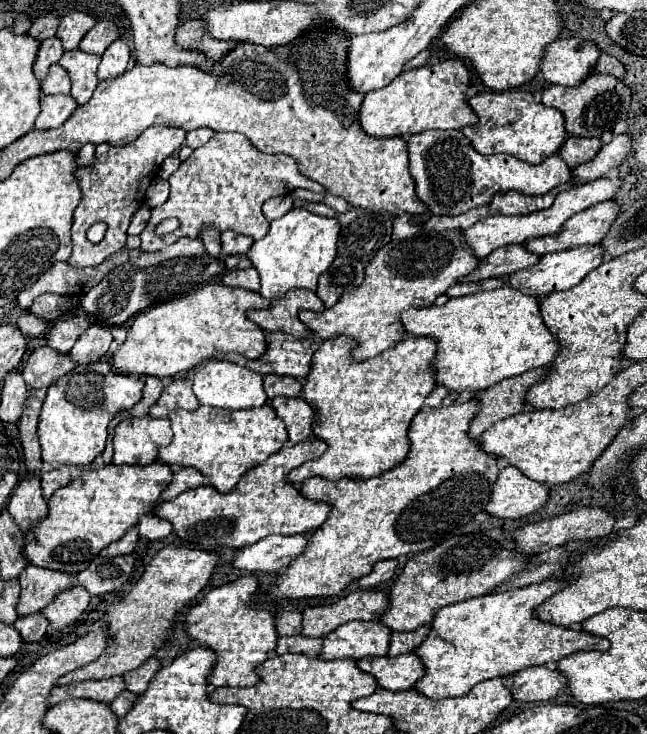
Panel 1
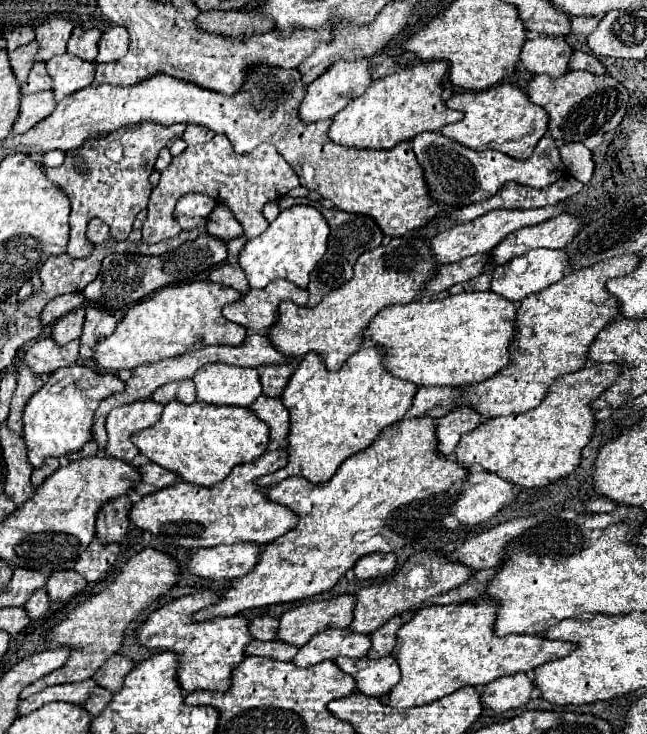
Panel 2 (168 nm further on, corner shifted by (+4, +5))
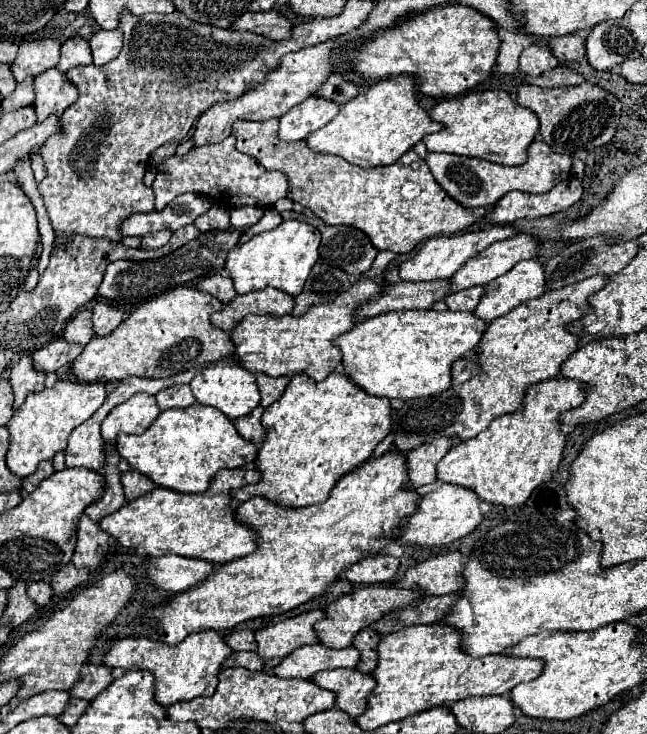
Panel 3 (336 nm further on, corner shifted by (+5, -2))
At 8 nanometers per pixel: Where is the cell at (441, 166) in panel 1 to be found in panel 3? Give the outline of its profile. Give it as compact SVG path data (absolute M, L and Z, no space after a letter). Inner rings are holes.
M533 142L527 150L527 160L521 166L499 166L499 164L489 164L487 160L479 158L467 158L467 156L455 156L455 154L427 154L425 162L429 164L429 170L433 172L435 180L439 186L455 198L459 204L467 208L475 206L493 206L497 200L501 200L507 192L519 190L519 192L529 192L529 194L543 194L551 190L555 184L567 180L571 176L571 156L567 154L555 154L547 144Z

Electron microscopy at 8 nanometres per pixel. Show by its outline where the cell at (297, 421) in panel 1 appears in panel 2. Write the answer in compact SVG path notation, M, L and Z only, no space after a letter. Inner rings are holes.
M260 395L258 401L250 405L250 409L254 413L258 413L258 417L264 423L268 423L270 439L284 441L288 437L288 433L290 433L290 415L288 415L288 409L282 405L280 399Z

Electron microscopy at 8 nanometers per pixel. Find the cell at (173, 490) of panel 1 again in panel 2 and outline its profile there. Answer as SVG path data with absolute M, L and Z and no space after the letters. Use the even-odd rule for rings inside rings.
M148 463L148 465L142 465L140 467L140 473L142 473L142 481L140 485L136 485L134 489L140 493L140 495L150 495L150 493L156 493L160 489L166 489L170 485L174 485L178 479L178 475L170 469L162 469L160 465L156 463Z

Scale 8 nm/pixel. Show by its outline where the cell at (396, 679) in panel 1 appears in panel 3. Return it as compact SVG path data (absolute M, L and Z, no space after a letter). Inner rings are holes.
M351 668L319 672L311 678L311 682L315 682L323 690L331 690L335 694L337 708L351 718L357 718L365 712L367 694L371 694L371 688L375 688L375 680L371 674L361 674Z

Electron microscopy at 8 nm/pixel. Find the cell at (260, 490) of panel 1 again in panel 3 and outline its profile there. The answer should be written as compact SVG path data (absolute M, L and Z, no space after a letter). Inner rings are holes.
M235 468L219 470L211 486L199 494L181 494L167 488L153 488L151 492L123 504L117 512L107 514L99 520L99 528L113 536L125 548L143 548L147 556L179 554L185 558L199 558L213 564L223 564L255 550L255 534L245 530L243 524L235 520L231 510L231 488L241 488L245 484L259 482L259 472L255 468Z

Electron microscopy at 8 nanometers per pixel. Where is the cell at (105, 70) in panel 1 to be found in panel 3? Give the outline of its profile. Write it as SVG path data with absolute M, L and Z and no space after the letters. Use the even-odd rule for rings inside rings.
M97 30L89 40L93 64L103 66L103 64L115 60L115 56L121 50L121 42L123 42L121 30Z

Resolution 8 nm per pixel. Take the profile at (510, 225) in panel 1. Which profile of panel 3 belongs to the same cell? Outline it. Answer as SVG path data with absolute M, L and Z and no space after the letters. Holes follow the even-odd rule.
M487 228L481 232L465 232L465 234L455 234L455 236L437 236L429 238L421 250L411 256L407 262L399 266L399 278L411 280L411 282L427 282L427 280L441 280L441 278L451 278L459 266L463 266L471 256L483 252L487 246L491 246L497 240L505 240L515 236L517 232L513 228Z

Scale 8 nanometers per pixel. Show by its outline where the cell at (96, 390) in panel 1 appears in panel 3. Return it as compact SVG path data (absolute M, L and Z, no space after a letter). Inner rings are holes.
M59 380L53 388L31 392L7 422L11 436L7 450L7 468L21 478L31 476L41 460L51 460L59 450L67 448L71 432L97 412L97 408L105 402L105 396L107 392L103 382L85 384L71 380Z

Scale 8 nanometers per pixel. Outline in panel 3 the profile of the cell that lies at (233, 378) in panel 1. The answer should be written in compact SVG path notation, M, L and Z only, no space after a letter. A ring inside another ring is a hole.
M223 360L203 368L201 372L197 372L189 386L191 386L193 396L197 398L199 404L217 408L217 410L221 410L231 420L247 416L251 410L255 410L259 406L259 388L257 388L255 376L251 372L247 372L245 368L241 370L239 366L227 364Z

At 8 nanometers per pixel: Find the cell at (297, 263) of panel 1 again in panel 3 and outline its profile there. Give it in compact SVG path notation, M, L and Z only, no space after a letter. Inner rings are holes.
M285 220L277 228L269 232L261 232L251 240L247 240L245 244L231 248L225 260L225 268L229 270L237 294L247 294L271 286L287 292L289 296L297 296L313 264L319 258L317 252L319 242L321 242L321 234L317 228L311 228L309 224L299 220Z

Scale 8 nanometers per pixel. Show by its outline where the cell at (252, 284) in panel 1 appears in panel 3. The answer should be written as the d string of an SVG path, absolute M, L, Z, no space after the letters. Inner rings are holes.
M213 274L213 276L201 278L195 288L201 290L201 292L207 292L211 296L215 296L223 304L229 304L233 300L233 296L237 294L235 288L233 288L233 284L231 284L231 278L223 276L223 274Z

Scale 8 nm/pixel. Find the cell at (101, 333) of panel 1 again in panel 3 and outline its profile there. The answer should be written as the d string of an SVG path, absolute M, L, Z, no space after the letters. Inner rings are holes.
M101 302L95 304L95 308L93 308L93 330L97 336L111 334L121 322L123 322L121 310L117 310L109 304L101 304Z

